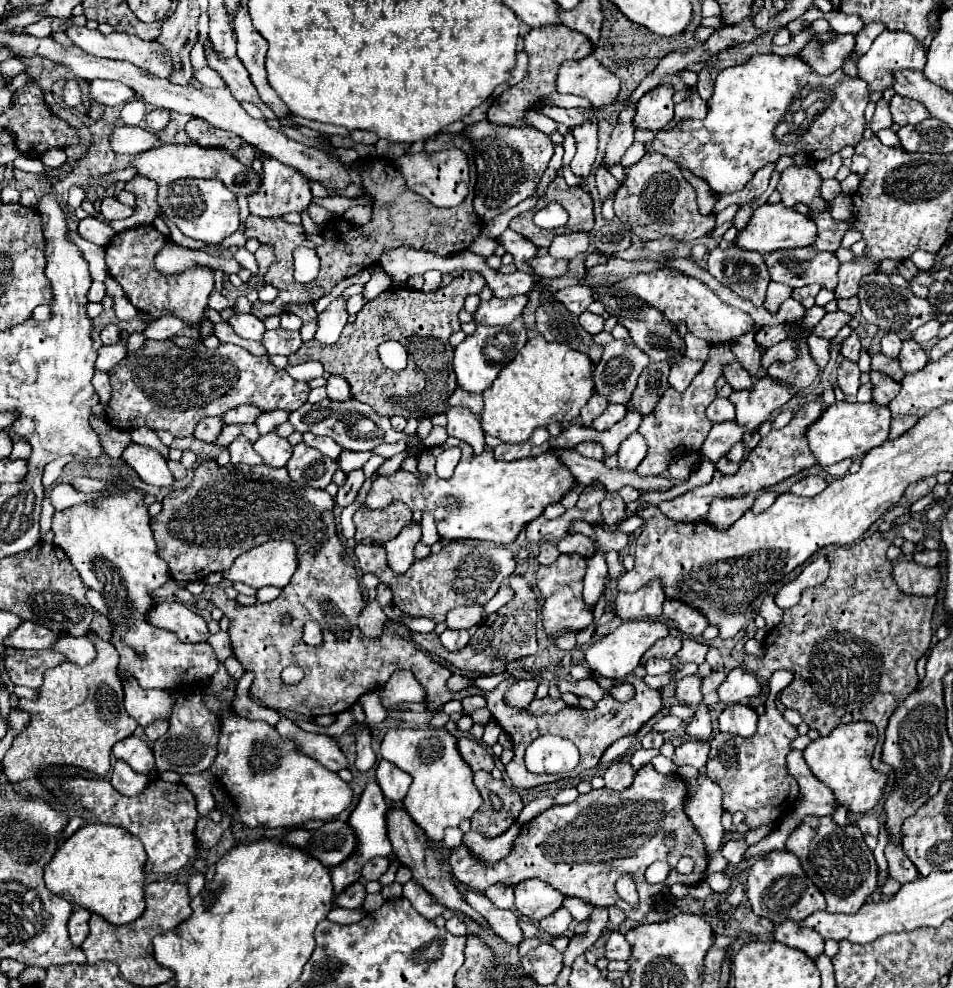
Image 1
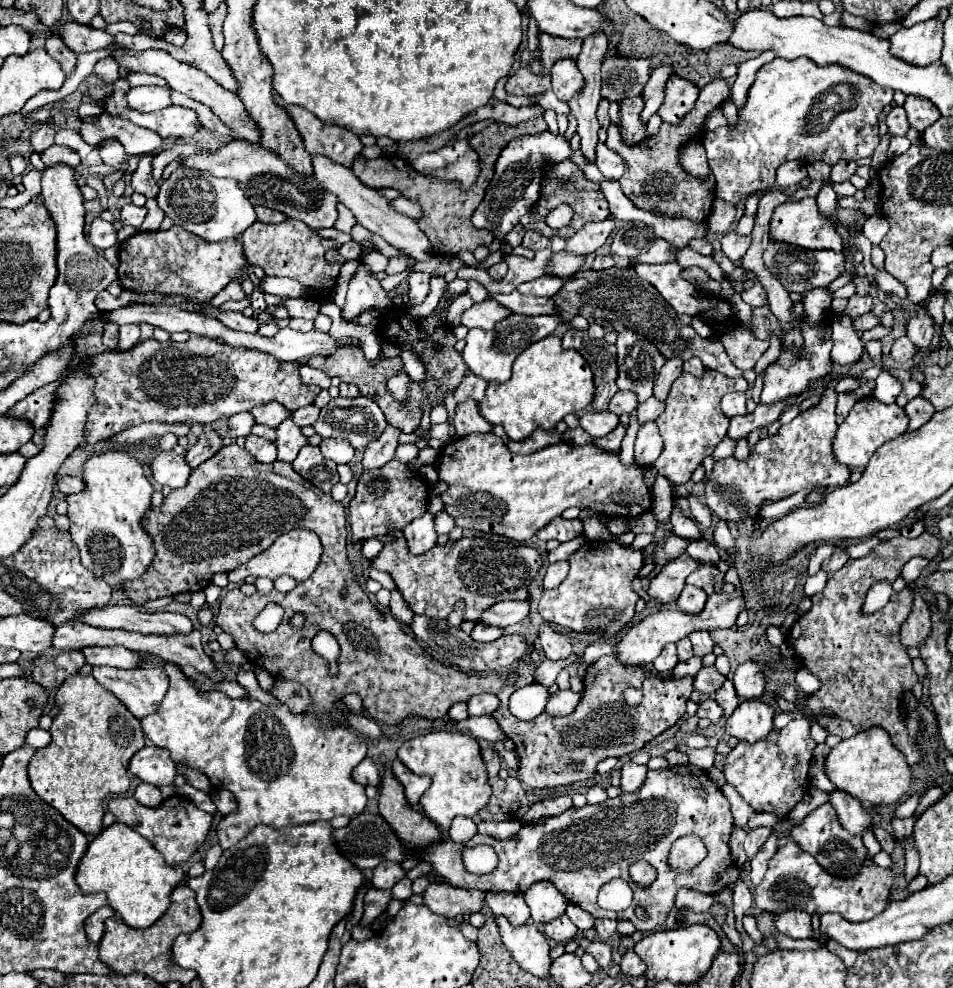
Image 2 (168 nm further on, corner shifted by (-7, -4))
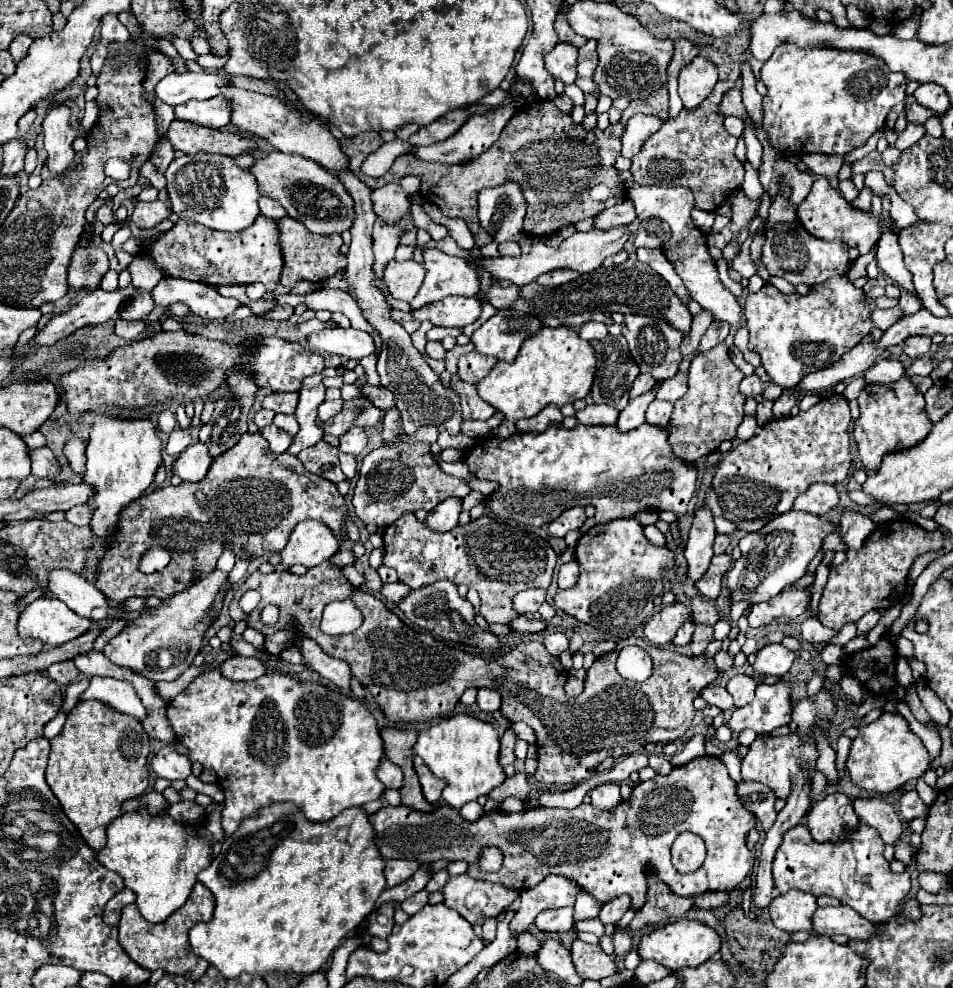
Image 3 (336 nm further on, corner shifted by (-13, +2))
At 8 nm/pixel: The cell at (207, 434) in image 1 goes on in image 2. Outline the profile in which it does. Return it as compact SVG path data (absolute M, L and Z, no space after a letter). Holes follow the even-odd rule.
M236 413L236 415L232 415L230 417L230 423L228 423L228 427L230 427L230 435L234 437L234 439L238 439L238 437L248 437L250 435L250 431L252 431L252 427L254 427L254 419L252 419L252 413Z

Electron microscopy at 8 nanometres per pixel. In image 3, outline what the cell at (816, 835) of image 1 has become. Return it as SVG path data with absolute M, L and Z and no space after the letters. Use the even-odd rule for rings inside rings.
M832 793L822 801L814 803L806 817L806 827L810 829L812 839L818 843L836 843L844 839L858 827L858 817L852 809L852 799L842 793Z

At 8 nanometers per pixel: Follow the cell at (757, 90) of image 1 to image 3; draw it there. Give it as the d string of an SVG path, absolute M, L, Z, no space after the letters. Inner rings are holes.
M778 47L760 77L768 87L762 129L778 155L844 155L878 133L888 111L906 97L906 77L886 71L880 59L824 47Z

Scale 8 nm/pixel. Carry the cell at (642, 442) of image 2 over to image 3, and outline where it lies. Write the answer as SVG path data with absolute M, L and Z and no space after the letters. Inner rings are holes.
M652 401L650 407L646 409L646 423L654 427L668 427L670 415L672 415L672 403L662 403L662 401Z

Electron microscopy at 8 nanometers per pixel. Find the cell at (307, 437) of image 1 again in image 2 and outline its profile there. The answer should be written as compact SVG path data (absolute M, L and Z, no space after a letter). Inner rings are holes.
M324 439L320 443L322 455L334 463L350 463L354 457L354 447L346 439Z

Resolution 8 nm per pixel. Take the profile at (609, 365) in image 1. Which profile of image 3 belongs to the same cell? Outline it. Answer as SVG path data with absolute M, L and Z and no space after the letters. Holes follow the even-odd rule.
M626 315L622 321L622 335L628 341L630 355L638 363L640 373L650 373L656 381L670 379L678 371L678 363L682 361L678 347L682 343L682 333L674 331L668 323L662 323L660 319L650 319L642 315Z

